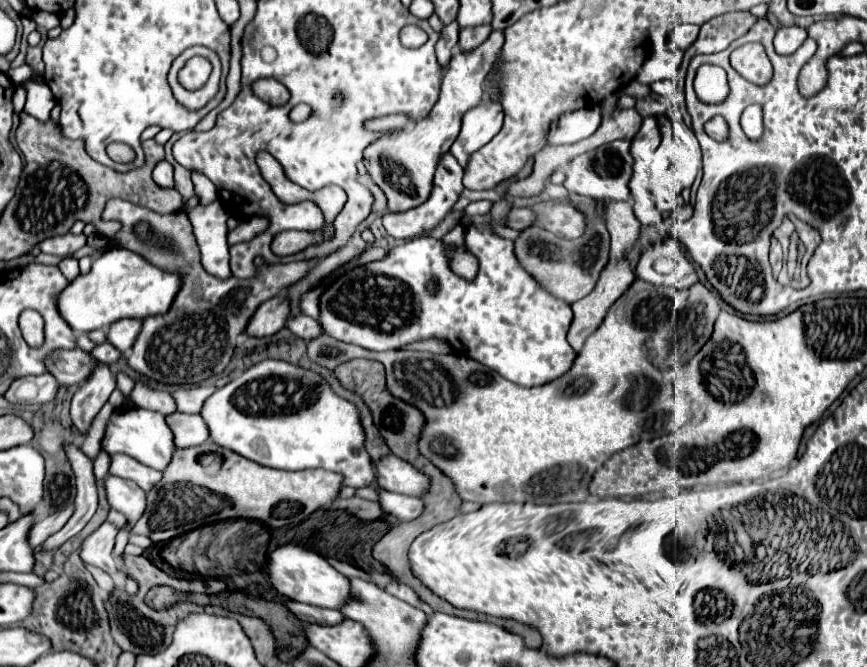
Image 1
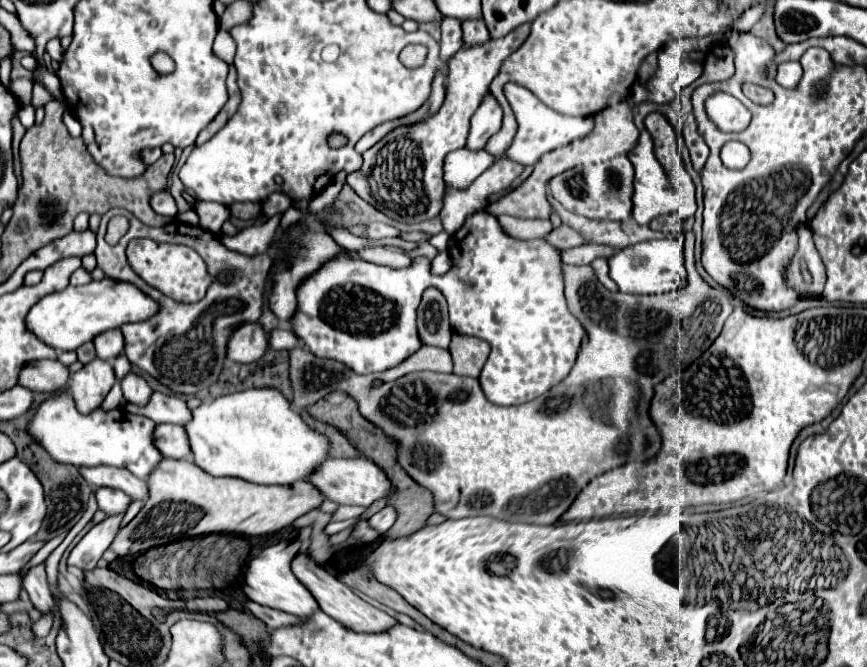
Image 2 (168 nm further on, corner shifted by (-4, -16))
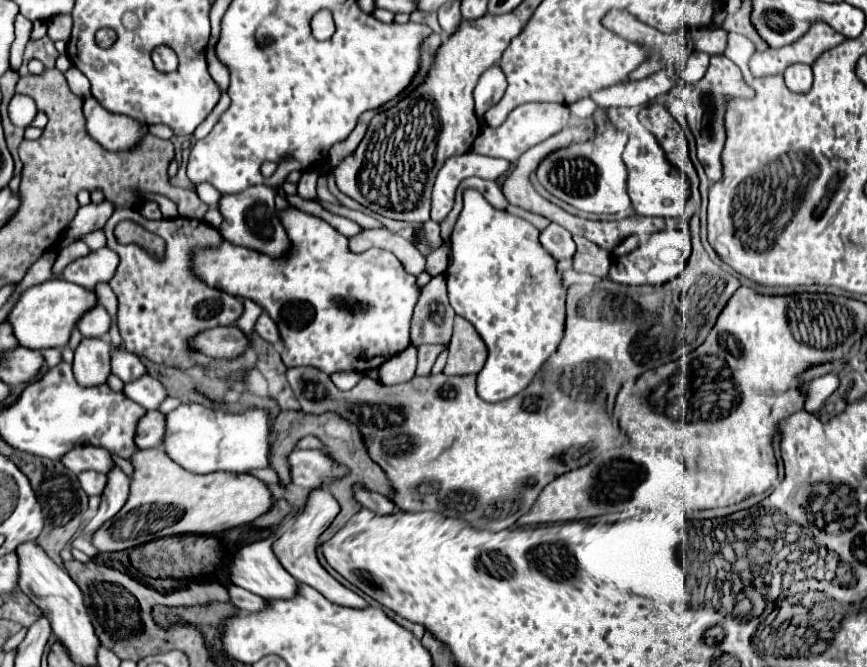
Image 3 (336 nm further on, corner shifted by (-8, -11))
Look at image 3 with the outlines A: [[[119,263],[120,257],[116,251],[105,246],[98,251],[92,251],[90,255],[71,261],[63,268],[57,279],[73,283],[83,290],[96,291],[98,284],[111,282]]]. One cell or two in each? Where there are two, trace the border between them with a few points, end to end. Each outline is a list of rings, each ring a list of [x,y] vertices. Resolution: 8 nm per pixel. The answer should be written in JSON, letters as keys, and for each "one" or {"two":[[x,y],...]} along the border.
{"A":"one"}

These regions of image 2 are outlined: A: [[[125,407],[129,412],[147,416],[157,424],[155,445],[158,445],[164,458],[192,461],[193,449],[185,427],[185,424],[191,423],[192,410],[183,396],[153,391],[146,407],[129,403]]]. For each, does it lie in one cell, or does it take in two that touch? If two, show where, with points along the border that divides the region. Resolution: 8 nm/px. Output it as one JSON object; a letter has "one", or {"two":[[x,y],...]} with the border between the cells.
{"A":{"two":[[157,424],[169,422],[184,427]]}}

